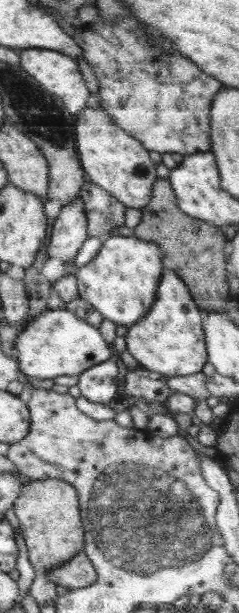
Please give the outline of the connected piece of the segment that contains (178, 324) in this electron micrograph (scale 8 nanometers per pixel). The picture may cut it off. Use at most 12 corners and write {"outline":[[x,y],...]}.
{"outline":[[167,269],[126,349],[169,377],[207,362],[200,308]]}

